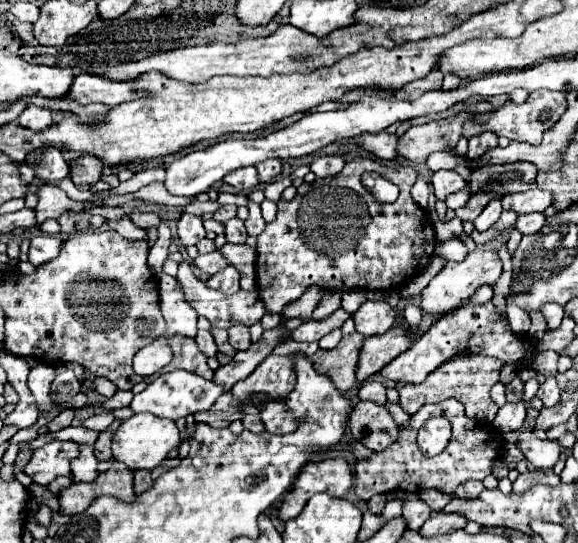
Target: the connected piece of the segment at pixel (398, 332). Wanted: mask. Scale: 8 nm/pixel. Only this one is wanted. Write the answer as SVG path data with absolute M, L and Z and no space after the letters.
M391 327L385 335L367 337L357 361L357 381L363 383L367 377L379 373L397 355L413 345L415 335L409 335L405 327Z

